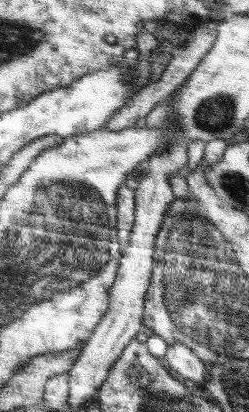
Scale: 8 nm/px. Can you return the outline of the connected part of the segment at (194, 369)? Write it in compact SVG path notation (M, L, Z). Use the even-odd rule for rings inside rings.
M182 343L168 344L164 359L178 377L183 381L191 382L196 387L202 386L208 379L207 363Z

